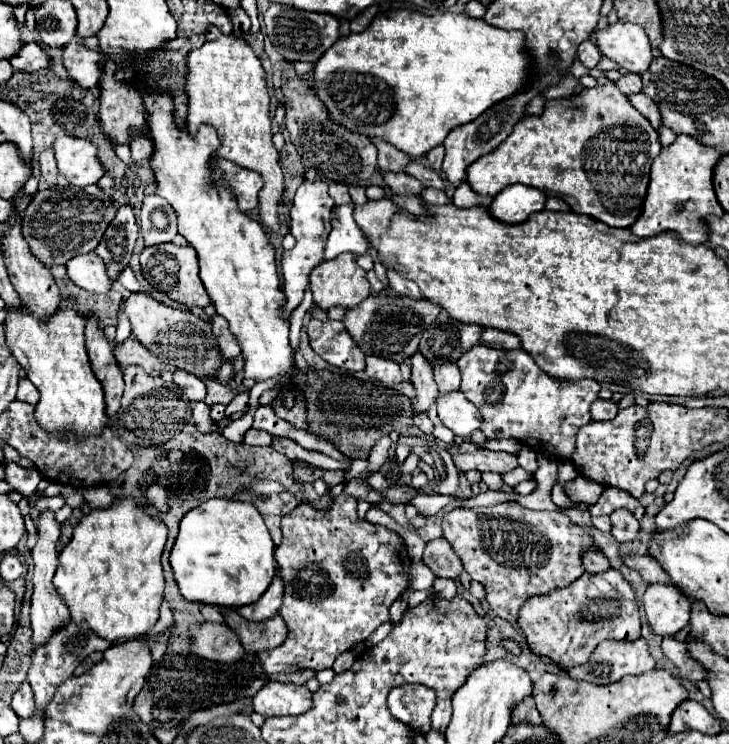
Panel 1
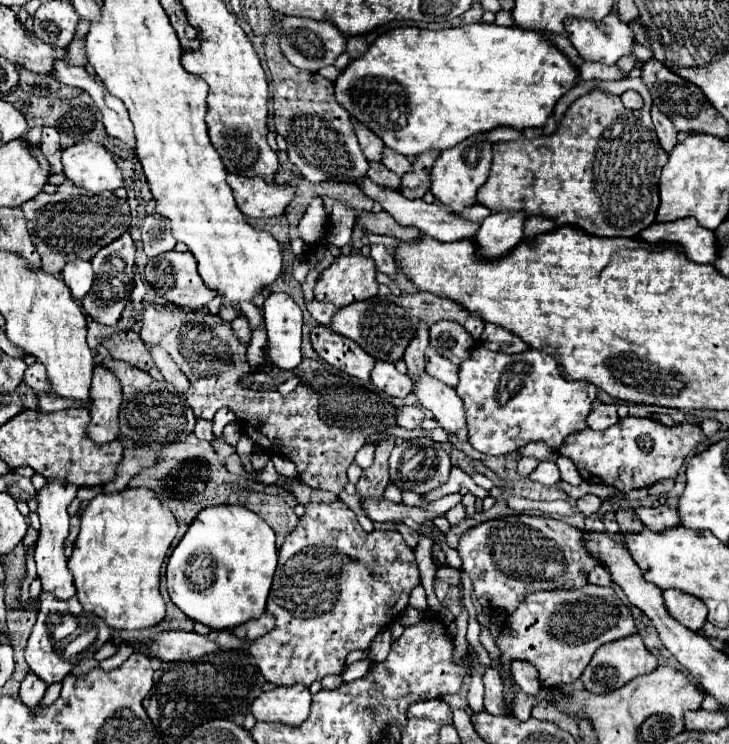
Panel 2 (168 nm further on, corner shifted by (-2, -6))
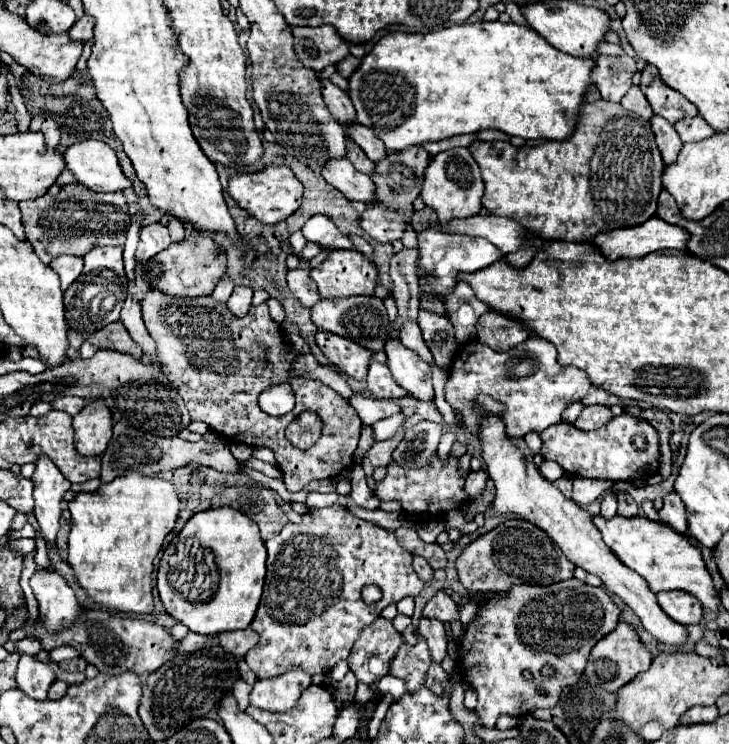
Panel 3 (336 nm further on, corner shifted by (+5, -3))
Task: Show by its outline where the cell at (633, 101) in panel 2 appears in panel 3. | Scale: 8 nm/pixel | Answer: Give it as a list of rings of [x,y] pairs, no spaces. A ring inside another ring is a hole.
[[[631,86],[629,88],[629,92],[621,100],[621,106],[627,108],[627,110],[631,110],[631,112],[635,112],[635,114],[639,114],[645,120],[649,120],[653,116],[653,110],[651,110],[651,106],[649,106],[649,102],[643,96],[643,92],[641,92],[639,86]]]

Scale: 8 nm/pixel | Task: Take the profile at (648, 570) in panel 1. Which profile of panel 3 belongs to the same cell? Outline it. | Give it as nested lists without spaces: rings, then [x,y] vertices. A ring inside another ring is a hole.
[[[509,518],[491,532],[469,542],[457,558],[459,580],[469,594],[507,594],[517,584],[555,584],[573,576],[575,564],[547,538],[545,530],[523,518]]]

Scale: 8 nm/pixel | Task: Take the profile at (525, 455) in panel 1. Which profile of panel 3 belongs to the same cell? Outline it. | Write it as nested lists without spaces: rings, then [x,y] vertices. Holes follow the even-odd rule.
[[[543,460],[543,464],[539,466],[539,472],[541,472],[549,482],[553,482],[553,480],[557,480],[557,478],[561,478],[561,476],[565,474],[565,470],[563,470],[557,462],[551,462],[551,460]]]

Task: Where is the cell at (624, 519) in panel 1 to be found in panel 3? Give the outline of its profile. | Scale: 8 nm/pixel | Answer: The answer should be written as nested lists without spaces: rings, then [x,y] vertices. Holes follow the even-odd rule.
[[[619,492],[619,494],[617,494],[617,502],[619,502],[619,508],[617,508],[617,514],[619,514],[619,516],[625,516],[625,518],[637,516],[639,506],[637,506],[637,502],[635,502],[629,494]]]

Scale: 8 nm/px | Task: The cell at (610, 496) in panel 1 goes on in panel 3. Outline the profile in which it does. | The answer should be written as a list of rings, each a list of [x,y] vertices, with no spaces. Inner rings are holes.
[[[671,492],[663,498],[663,508],[657,512],[659,520],[667,526],[671,526],[677,532],[685,532],[687,530],[687,514],[685,514],[685,506],[683,500]]]

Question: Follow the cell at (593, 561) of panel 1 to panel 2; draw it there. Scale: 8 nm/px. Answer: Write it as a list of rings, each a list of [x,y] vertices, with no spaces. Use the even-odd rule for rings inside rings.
[[[592,569],[588,573],[588,581],[594,583],[594,585],[610,585],[610,575],[604,571],[604,569]]]

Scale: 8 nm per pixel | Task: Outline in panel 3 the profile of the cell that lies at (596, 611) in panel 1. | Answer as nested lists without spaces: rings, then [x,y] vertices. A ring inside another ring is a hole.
[[[569,578],[563,582],[555,582],[549,586],[513,586],[507,596],[491,598],[483,604],[477,616],[471,620],[465,630],[463,644],[459,650],[457,666],[463,674],[463,680],[473,686],[477,692],[477,714],[487,728],[495,728],[495,722],[501,714],[509,716],[527,716],[535,708],[551,708],[557,704],[561,688],[575,684],[585,670],[591,648],[619,624],[621,610],[609,598],[605,588],[587,586],[577,578]],[[541,666],[553,666],[555,674],[551,678],[541,676]],[[523,672],[531,672],[531,680],[523,676]]]

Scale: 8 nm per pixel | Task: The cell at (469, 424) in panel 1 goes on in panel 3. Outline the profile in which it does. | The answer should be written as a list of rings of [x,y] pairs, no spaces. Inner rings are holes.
[[[387,340],[385,352],[389,358],[389,368],[399,386],[403,386],[411,396],[421,402],[435,406],[435,390],[431,382],[431,366],[415,356],[409,348],[401,346],[397,340]]]

